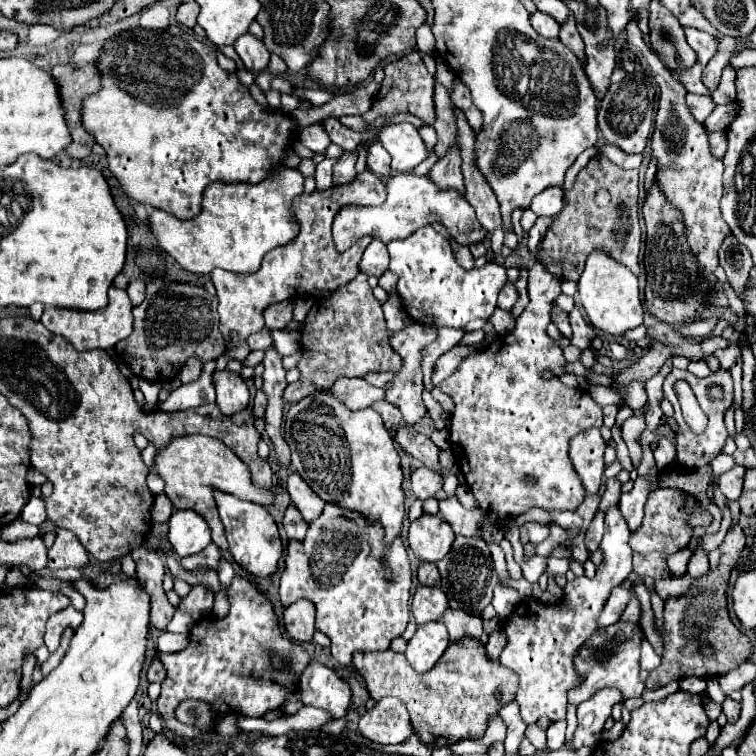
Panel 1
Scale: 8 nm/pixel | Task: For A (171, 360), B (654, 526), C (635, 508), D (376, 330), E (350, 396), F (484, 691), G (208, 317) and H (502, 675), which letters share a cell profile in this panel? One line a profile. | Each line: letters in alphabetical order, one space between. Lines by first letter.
A G
B
C
D
E
F H

